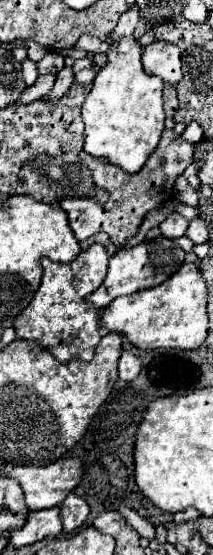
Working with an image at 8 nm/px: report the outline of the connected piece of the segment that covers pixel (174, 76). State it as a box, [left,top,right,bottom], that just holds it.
[143,41,183,85]

